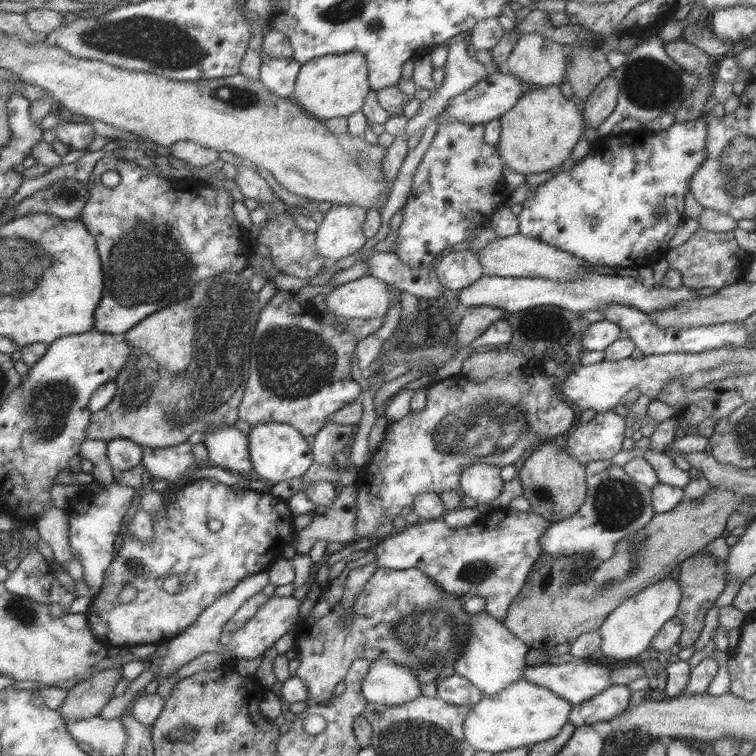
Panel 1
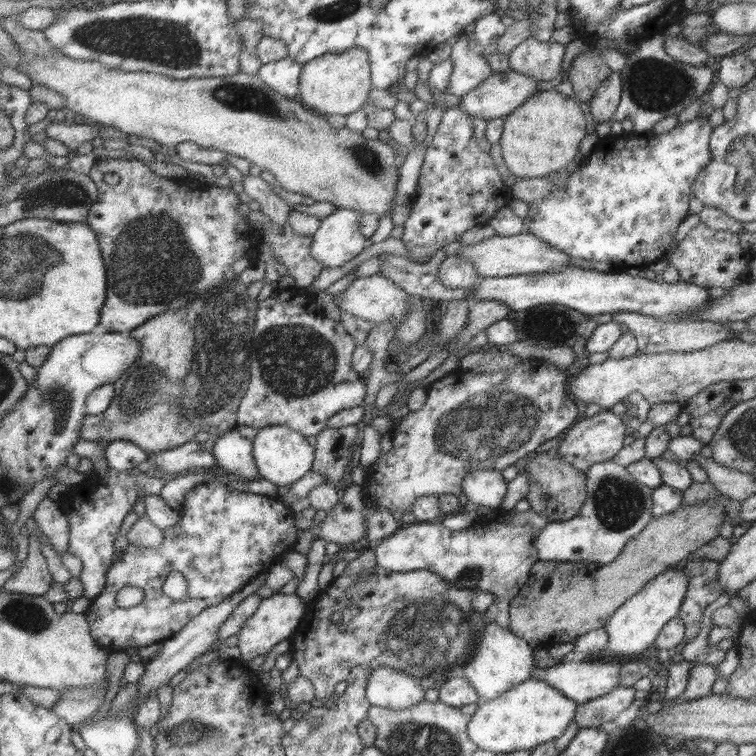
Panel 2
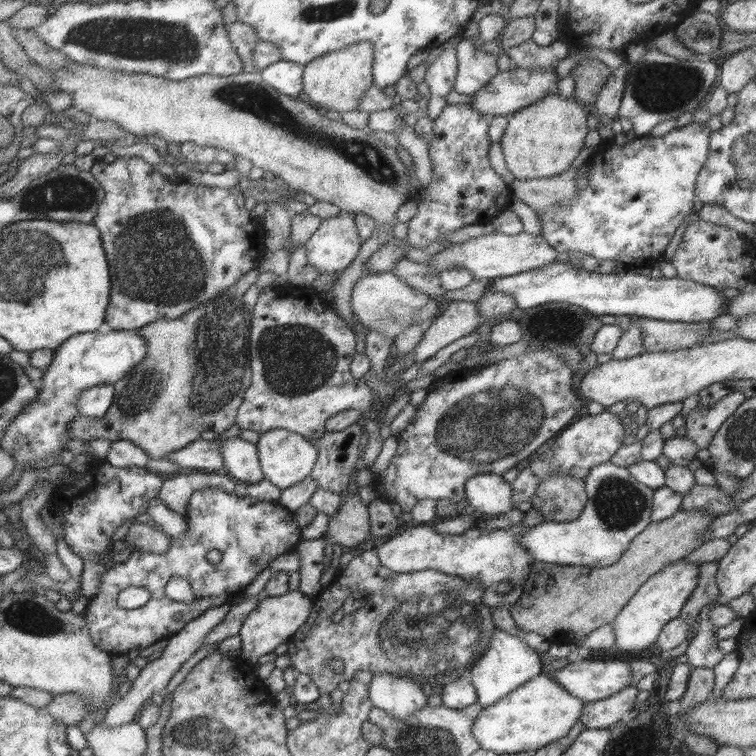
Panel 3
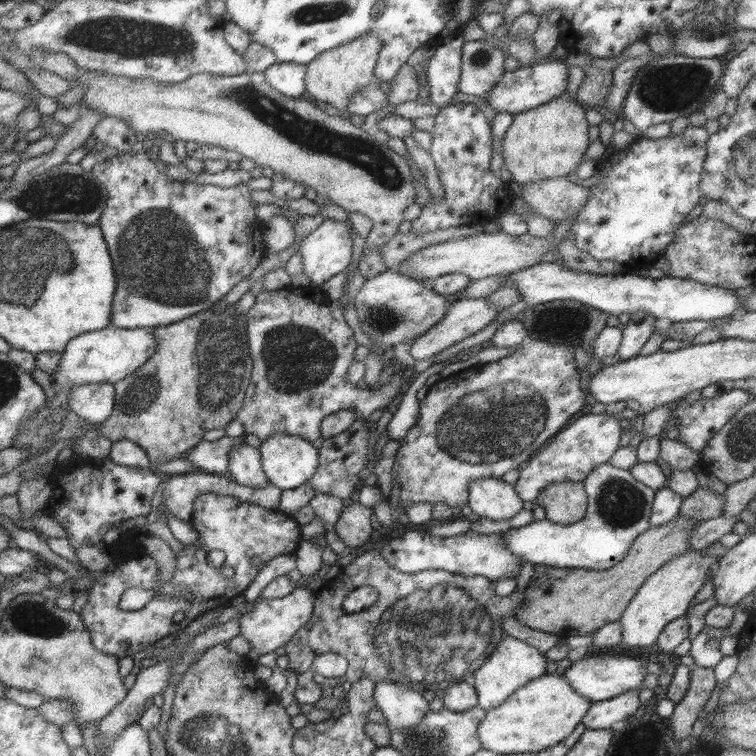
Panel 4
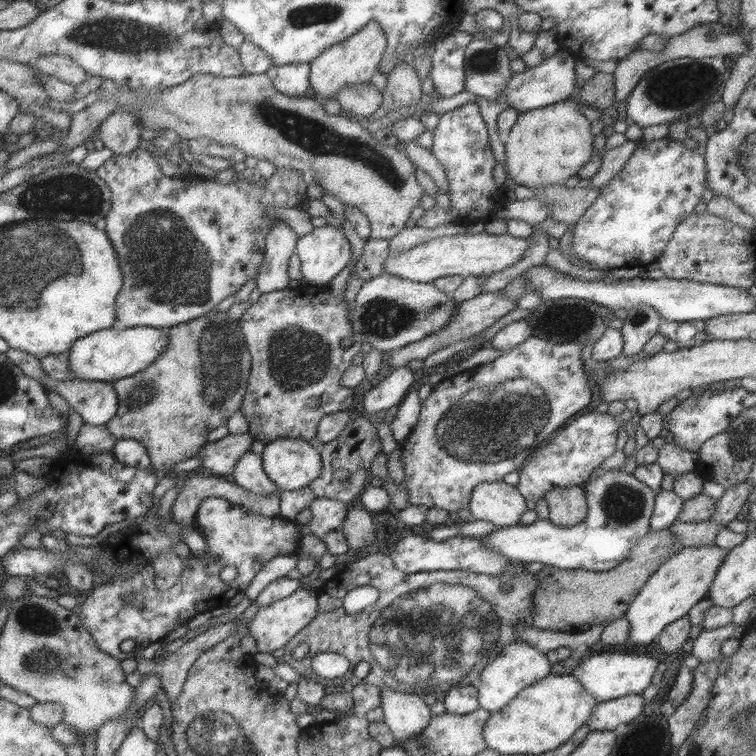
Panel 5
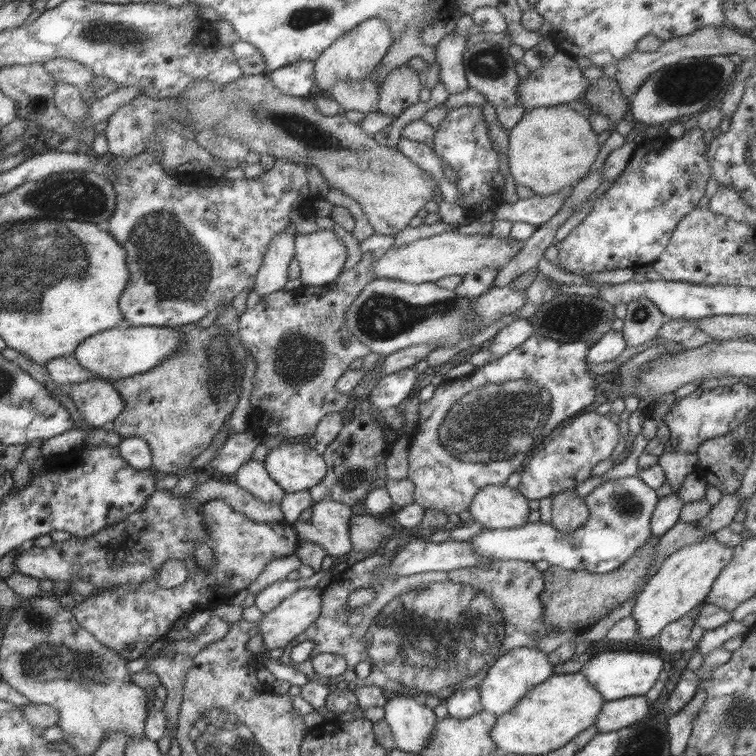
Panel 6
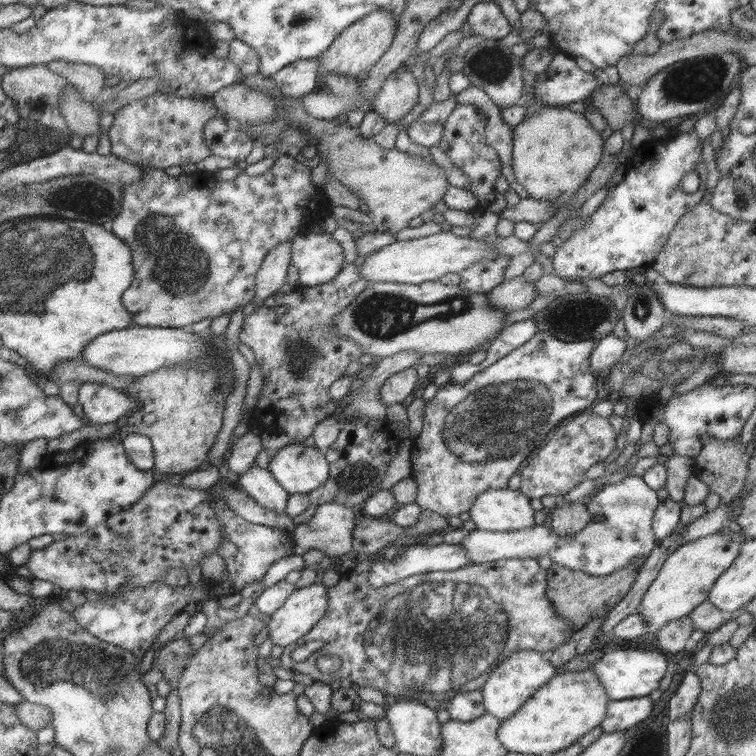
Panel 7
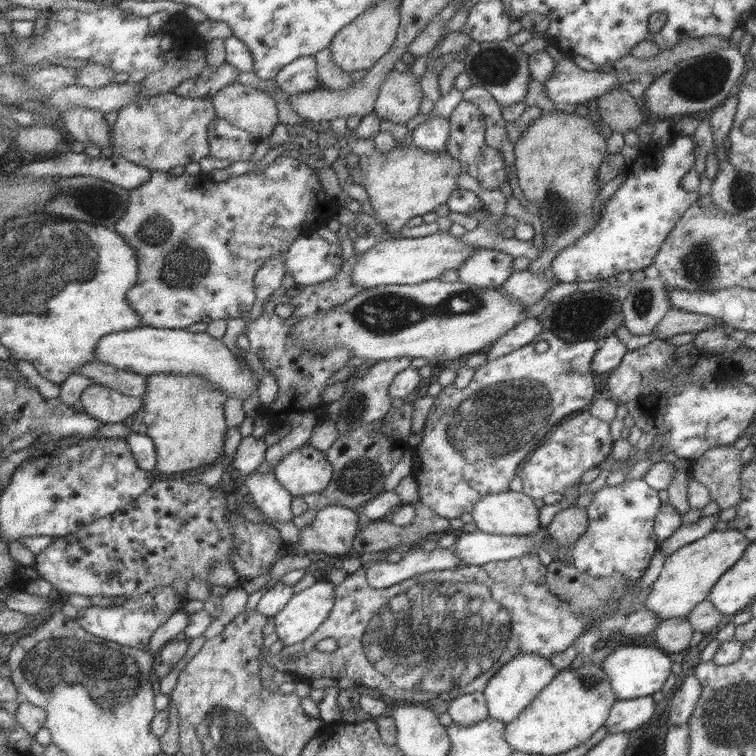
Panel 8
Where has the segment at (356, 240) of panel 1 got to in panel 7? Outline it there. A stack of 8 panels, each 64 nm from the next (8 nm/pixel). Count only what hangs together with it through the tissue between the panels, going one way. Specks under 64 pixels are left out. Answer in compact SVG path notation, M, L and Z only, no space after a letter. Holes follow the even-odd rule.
M321 230L294 236L290 264L298 270L297 284L312 287L331 282L345 262L341 246L331 233Z

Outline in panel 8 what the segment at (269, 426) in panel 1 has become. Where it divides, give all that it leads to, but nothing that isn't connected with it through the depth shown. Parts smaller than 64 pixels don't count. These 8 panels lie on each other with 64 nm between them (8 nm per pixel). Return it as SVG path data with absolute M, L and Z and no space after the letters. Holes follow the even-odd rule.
M305 444L284 454L271 471L289 495L303 497L327 486L332 466L323 451Z

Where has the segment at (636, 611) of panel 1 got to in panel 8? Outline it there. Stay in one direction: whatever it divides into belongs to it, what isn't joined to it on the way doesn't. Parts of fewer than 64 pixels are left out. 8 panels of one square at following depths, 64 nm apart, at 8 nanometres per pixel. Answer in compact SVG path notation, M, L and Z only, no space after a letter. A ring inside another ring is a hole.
M737 530L711 532L695 542L681 546L673 554L664 558L659 577L654 580L644 600L644 607L661 621L676 616L687 616L689 611L702 600L707 599L708 592L729 568L743 556L745 546L750 543Z

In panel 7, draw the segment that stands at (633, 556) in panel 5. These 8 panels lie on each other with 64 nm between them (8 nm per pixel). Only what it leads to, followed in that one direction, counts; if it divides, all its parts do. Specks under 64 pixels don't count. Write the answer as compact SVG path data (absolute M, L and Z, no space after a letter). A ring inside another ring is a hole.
M552 563L546 570L545 598L556 616L567 620L571 629L579 630L592 618L605 615L607 610L611 610L630 591L639 570L637 564L629 564L607 576L591 576Z

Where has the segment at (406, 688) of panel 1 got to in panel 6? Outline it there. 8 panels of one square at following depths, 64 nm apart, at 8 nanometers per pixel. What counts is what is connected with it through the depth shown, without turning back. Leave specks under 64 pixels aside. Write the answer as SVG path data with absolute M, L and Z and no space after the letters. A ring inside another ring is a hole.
M411 695L391 696L382 709L382 719L389 725L396 748L417 755L426 745L436 721L432 709Z

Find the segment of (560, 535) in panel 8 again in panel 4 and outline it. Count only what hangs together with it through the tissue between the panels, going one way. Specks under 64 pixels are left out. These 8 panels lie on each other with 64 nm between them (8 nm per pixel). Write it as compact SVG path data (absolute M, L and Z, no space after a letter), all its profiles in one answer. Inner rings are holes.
M550 482L532 501L545 511L545 519L555 524L573 524L583 518L586 494L582 482Z

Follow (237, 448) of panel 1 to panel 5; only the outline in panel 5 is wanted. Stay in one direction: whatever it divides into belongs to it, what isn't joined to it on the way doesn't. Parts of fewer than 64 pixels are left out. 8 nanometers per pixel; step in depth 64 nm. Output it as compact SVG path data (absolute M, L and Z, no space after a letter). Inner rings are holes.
M251 450L245 451L234 462L231 478L237 486L259 496L280 493L280 490L267 478L260 454L253 453Z

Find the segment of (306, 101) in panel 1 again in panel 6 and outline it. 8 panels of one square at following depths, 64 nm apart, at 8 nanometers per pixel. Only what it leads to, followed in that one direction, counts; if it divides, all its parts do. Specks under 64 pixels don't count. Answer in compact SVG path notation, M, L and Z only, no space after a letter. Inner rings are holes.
M379 17L369 18L349 33L341 35L313 61L314 82L317 83L318 94L327 94L335 81L349 82L369 78L392 43L389 27Z

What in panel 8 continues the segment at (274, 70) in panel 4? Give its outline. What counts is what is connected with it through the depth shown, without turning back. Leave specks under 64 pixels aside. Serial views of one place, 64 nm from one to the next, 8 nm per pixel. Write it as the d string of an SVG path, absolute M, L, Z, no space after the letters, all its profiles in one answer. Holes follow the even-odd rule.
M300 57L285 64L273 79L285 95L297 95L313 91L317 86L318 73L313 57Z

